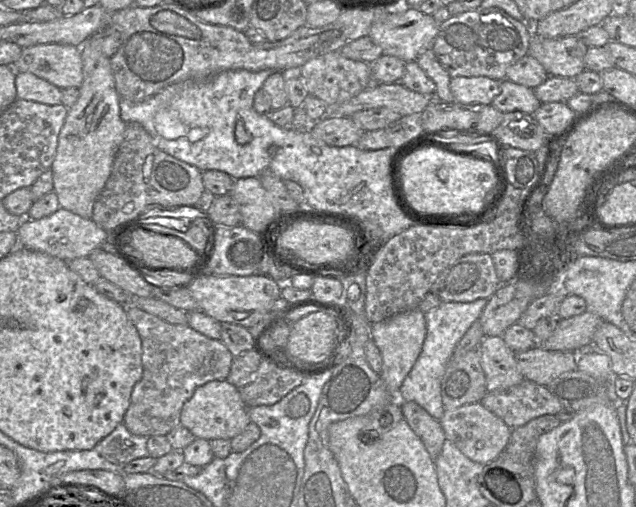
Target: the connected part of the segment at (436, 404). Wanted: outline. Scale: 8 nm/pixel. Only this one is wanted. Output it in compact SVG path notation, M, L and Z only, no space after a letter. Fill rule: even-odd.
M480 298L472 302L442 302L438 307L424 313L426 337L416 362L403 380L397 399L413 401L424 408L433 418L440 420L444 414L441 396L441 381L453 351L468 331L478 320L489 298Z

